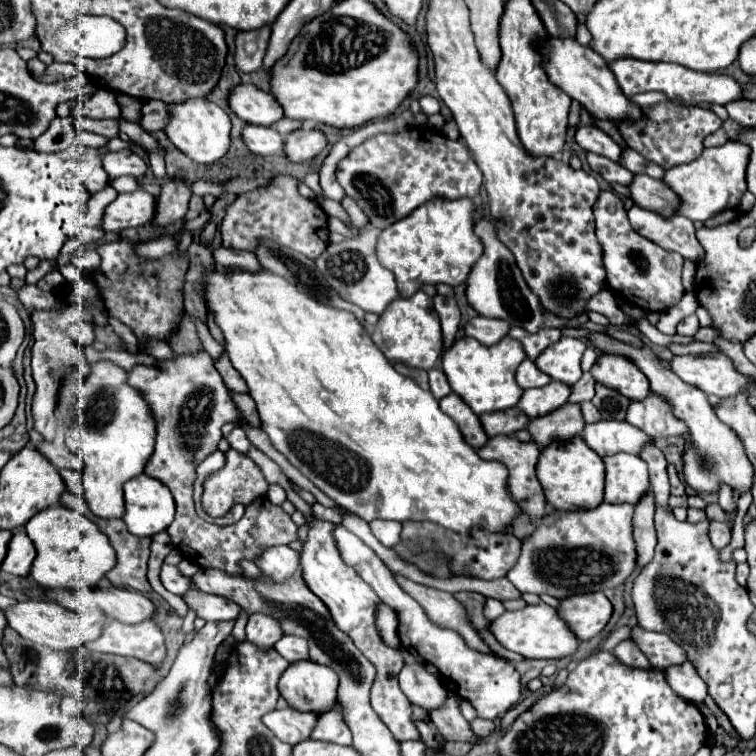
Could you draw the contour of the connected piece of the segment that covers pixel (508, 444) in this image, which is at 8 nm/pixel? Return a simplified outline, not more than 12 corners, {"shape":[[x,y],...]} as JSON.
{"shape":[[494,436],[478,450],[510,472],[508,490],[530,520],[546,508],[534,472],[540,448]]}

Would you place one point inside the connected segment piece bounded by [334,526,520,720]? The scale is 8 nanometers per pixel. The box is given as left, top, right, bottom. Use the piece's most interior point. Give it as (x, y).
(493, 687)

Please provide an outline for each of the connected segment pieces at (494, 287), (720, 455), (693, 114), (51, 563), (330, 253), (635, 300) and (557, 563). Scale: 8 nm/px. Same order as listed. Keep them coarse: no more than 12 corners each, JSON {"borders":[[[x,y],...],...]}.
{"borders":[[[476,216],[484,254],[468,276],[478,314],[528,332],[582,328],[562,320],[526,286],[492,222]],[[590,340],[628,356],[686,422],[684,476],[696,494],[752,488],[752,464],[707,395],[660,366],[648,346]],[[674,102],[644,108],[620,134],[670,170],[692,162],[722,128],[708,108]],[[50,506],[24,530],[30,578],[46,590],[96,588],[116,554],[96,522]],[[380,230],[330,244],[316,260],[326,282],[364,312],[400,296],[376,258]],[[614,192],[594,206],[608,286],[664,312],[686,292],[684,258],[642,238]],[[634,506],[552,512],[508,572],[568,598],[638,568]]]}

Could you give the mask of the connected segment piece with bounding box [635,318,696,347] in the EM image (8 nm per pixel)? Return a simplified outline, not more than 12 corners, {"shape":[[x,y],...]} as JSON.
{"shape":[[639,318],[638,331],[653,344],[668,347],[674,343],[696,342],[692,336],[663,334],[647,318]]}

